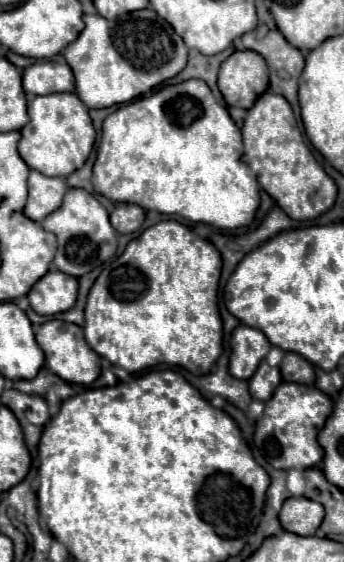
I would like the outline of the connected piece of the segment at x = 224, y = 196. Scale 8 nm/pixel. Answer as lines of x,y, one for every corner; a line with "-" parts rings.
188,79
178,85
164,85
152,95
118,107
104,119
92,185
96,193
110,201
134,203
142,209
180,215
188,221
208,223
218,229
236,229
250,225
260,207
258,175
242,161
242,155
242,133
232,121
228,109
214,99
204,81

